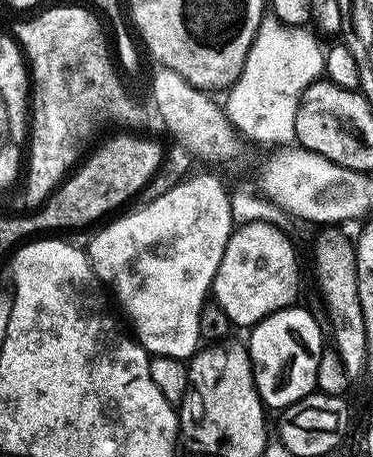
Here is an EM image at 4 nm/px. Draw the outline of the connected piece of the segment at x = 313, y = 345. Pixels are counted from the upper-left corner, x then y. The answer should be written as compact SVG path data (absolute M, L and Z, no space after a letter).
M302 307L280 309L248 330L247 348L253 364L253 378L262 405L280 411L317 389L319 359L323 352L321 325Z

